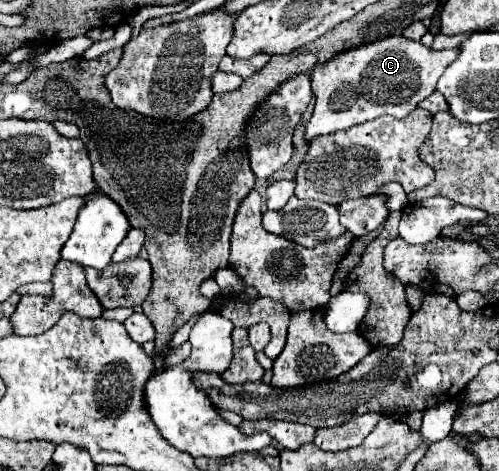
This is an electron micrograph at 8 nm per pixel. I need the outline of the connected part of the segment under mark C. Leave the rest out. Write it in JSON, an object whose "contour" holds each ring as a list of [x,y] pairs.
{"contour":[[[393,36],[345,50],[329,62],[317,64],[317,68],[311,70],[315,108],[305,126],[305,140],[311,142],[321,134],[345,130],[383,114],[405,118],[421,100],[435,92],[439,76],[459,52],[459,48],[435,50],[405,36]]]}

